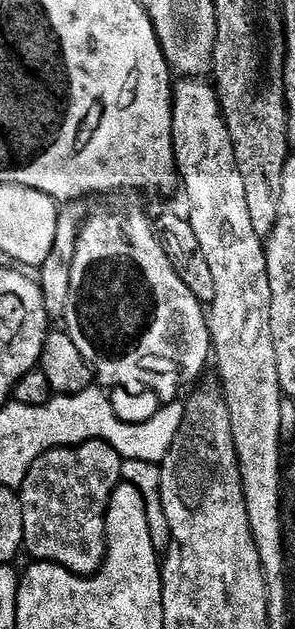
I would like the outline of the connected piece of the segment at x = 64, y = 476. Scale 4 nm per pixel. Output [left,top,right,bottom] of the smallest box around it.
[21,440,123,576]

